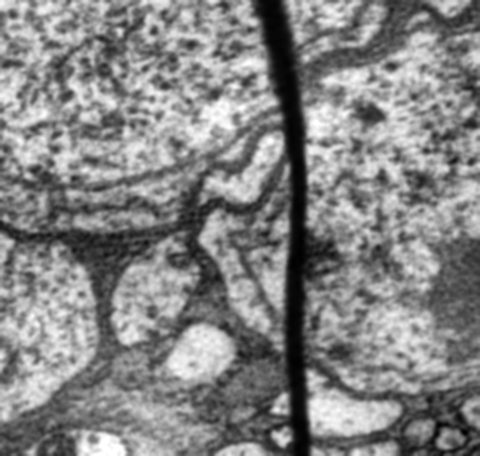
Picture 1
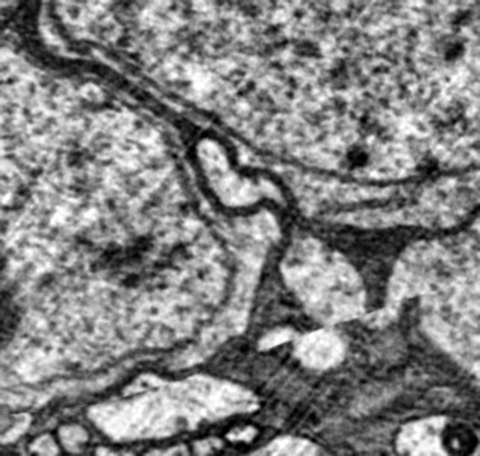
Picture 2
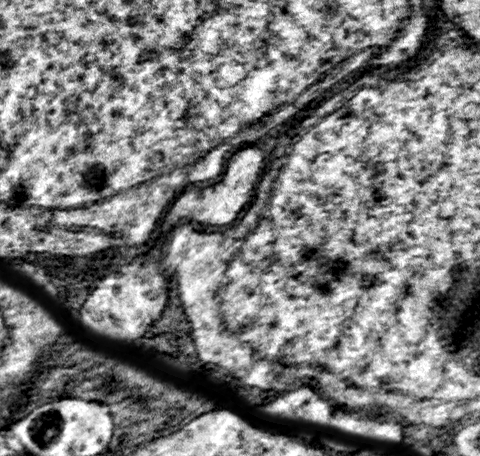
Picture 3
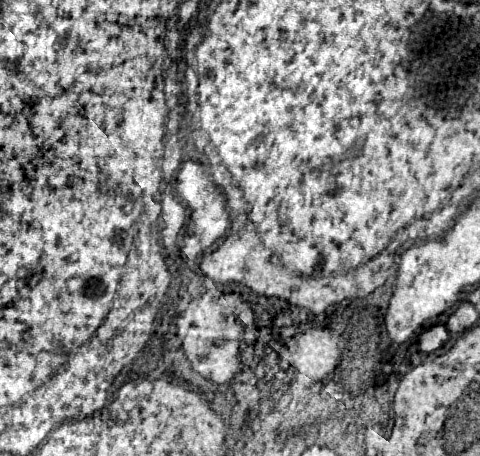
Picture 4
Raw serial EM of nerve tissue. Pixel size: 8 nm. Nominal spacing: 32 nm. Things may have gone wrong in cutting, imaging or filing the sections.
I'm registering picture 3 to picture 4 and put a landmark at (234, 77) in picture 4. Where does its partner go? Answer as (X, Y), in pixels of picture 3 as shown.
(358, 139)

